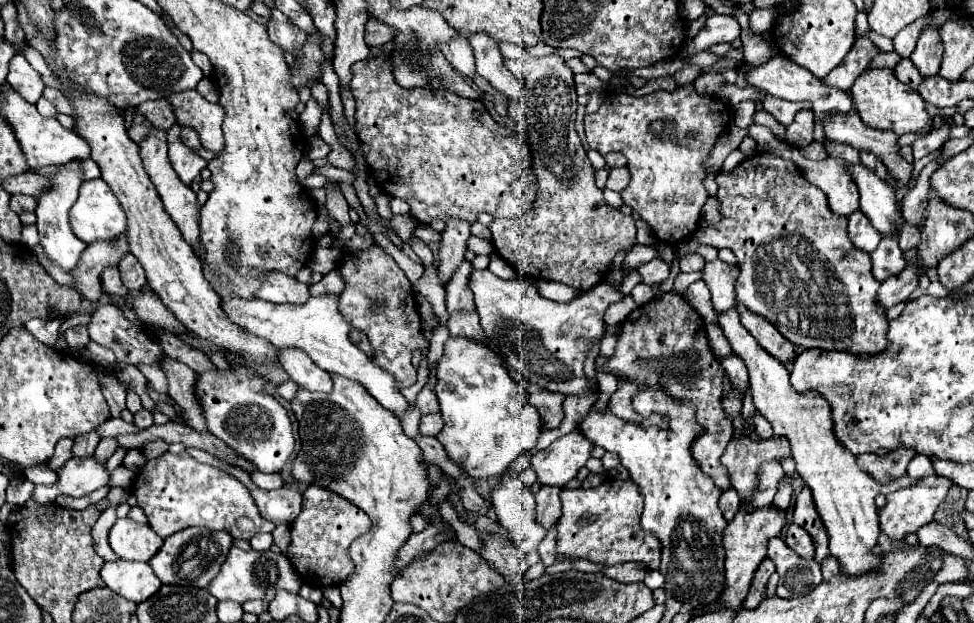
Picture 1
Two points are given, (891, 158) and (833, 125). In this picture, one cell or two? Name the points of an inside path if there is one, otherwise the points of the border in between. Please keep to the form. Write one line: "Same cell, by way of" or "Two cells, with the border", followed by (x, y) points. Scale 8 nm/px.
Same cell, by way of (864, 141)

